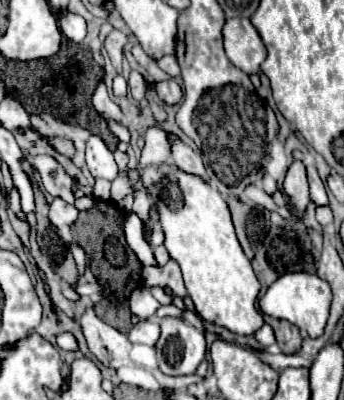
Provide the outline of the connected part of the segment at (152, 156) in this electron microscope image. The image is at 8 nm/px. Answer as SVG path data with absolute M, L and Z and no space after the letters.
M157 125L149 127L145 133L145 145L143 145L141 161L135 169L128 168L127 170L131 187L134 187L139 178L139 173L145 165L159 165L159 163L165 163L169 157L171 157L171 145L167 141L165 131Z

